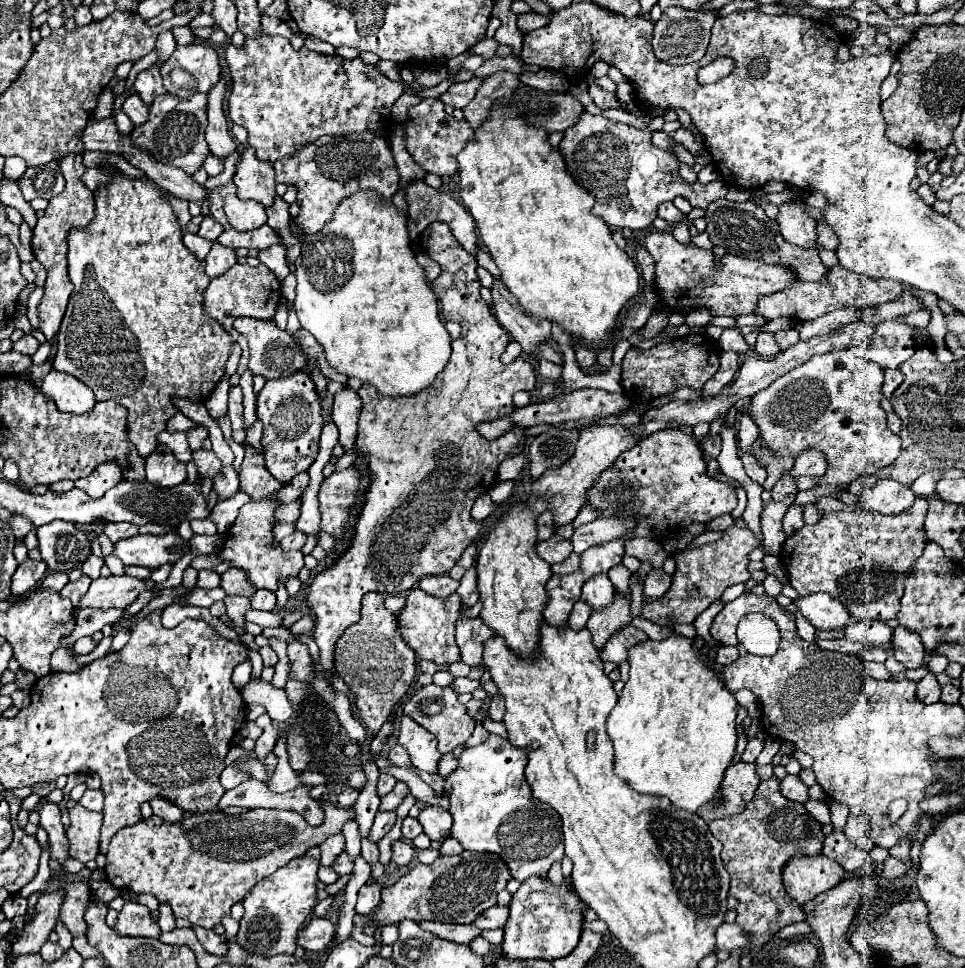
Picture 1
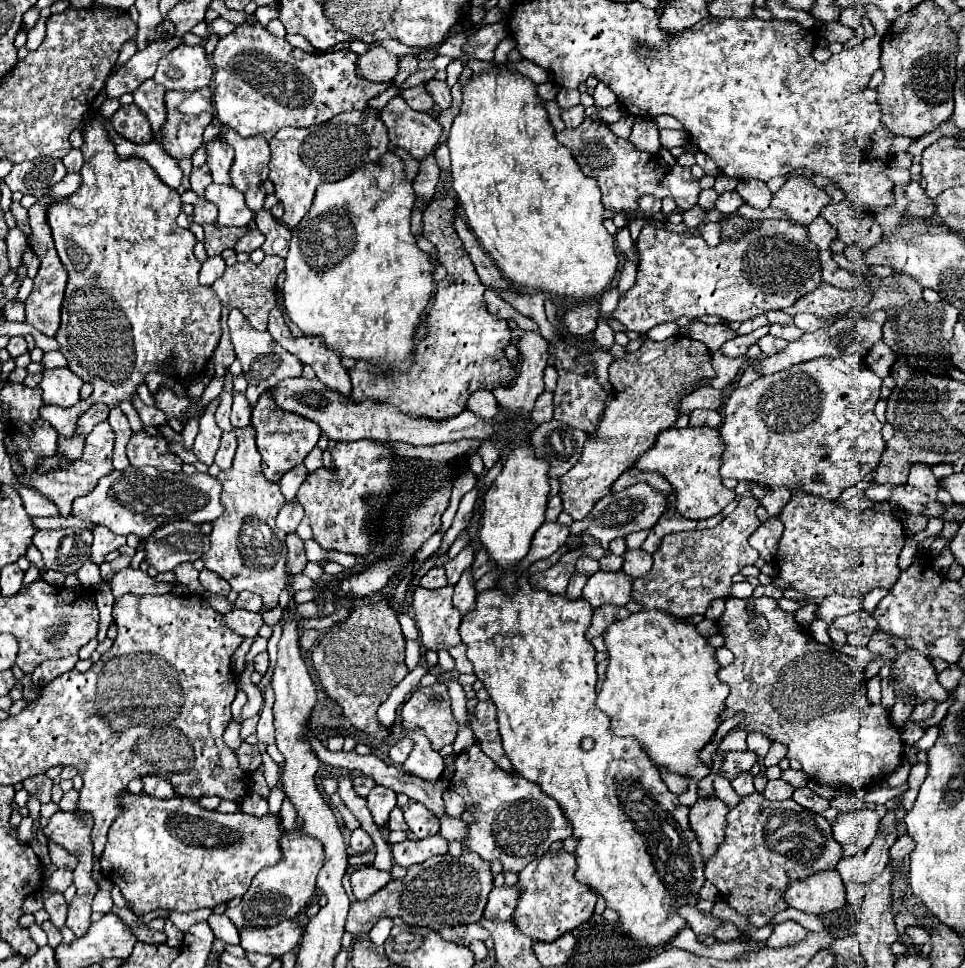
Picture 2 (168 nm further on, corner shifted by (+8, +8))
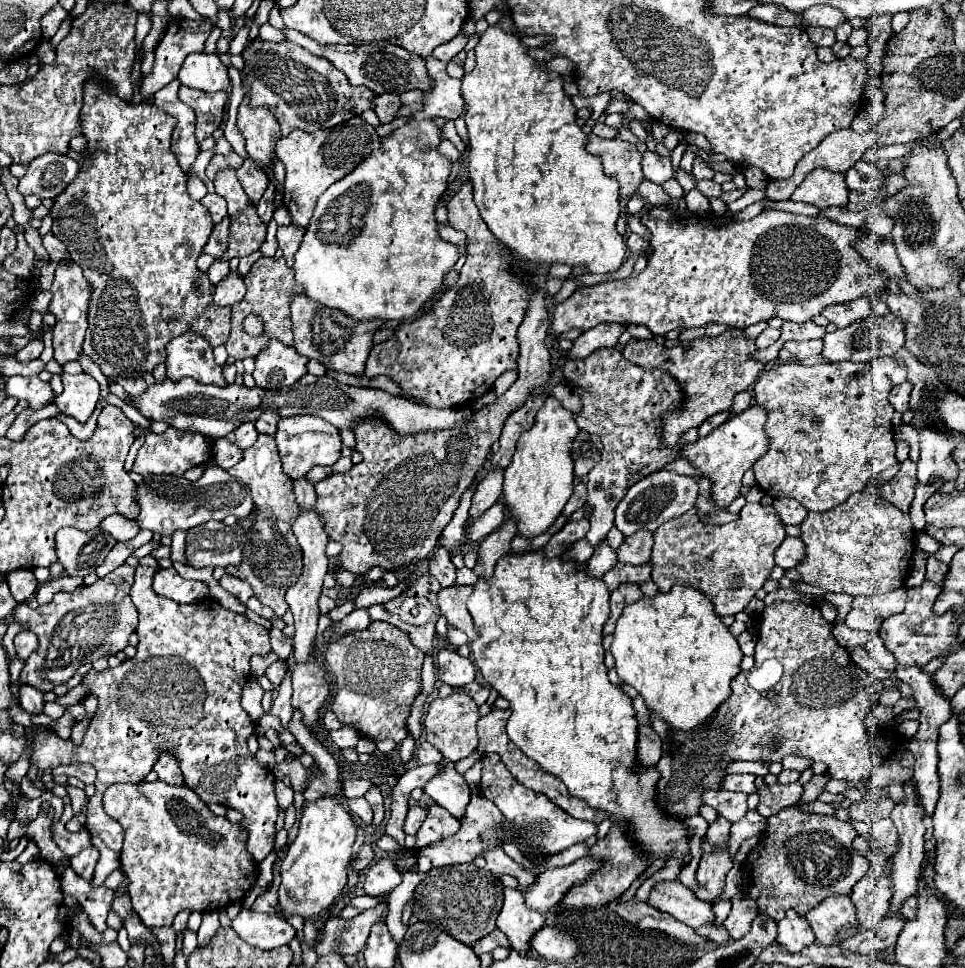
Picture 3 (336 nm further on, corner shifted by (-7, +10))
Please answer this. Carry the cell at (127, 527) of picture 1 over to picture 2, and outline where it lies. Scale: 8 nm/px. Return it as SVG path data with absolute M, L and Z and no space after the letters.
M96 526L92 534L94 534L94 542L92 542L90 560L92 560L94 564L98 564L98 566L104 562L104 558L106 558L110 552L114 552L114 550L118 550L120 546L126 544L126 538L124 538L124 536L112 534L106 526Z

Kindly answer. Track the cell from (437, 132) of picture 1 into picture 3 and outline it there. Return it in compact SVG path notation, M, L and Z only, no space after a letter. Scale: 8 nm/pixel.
M381 94L375 98L375 112L381 120L381 124L389 124L397 118L401 108L401 100L399 94Z

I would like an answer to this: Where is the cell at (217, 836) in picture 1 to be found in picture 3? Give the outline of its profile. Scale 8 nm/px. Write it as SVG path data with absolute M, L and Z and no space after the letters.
M161 780L139 784L113 784L103 795L105 812L125 830L121 870L129 878L129 896L135 912L147 926L171 926L181 910L221 910L239 902L259 880L259 864L247 850L247 828L215 816L207 804L187 786L171 786Z

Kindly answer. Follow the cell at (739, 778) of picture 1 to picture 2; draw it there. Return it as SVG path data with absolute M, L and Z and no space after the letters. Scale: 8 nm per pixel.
M698 798L698 802L690 808L690 828L696 834L696 840L700 844L700 856L704 862L708 862L716 854L718 846L724 842L726 814L728 806L718 798Z

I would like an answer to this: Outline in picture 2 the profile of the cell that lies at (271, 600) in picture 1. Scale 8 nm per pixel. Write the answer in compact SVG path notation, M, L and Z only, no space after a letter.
M240 592L236 602L234 602L234 608L244 608L248 612L260 612L262 610L262 602L258 598L258 594L252 594L252 592Z

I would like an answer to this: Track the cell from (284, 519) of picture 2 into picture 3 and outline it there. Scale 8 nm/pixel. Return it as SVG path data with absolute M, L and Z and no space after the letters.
M297 478L293 482L293 494L297 498L297 504L299 504L299 510L313 510L315 508L315 488L313 484L309 484L305 478Z

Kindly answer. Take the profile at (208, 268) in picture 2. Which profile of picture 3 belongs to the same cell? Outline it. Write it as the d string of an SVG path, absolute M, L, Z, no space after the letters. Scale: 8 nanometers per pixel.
M229 272L225 280L221 280L217 286L215 286L215 304L223 306L233 306L235 302L239 302L241 298L245 296L245 284L243 284L243 278L237 272Z

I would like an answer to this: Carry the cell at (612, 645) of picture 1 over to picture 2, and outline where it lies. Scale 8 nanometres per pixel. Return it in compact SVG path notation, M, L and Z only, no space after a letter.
M604 604L604 606L598 606L594 610L594 616L592 616L592 624L586 632L588 638L596 638L596 636L602 636L602 632L606 630L608 622L614 622L618 620L618 606L614 604Z

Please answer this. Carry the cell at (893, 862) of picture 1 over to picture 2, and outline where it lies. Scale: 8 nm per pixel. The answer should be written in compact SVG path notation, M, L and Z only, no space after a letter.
M904 834L904 836L900 836L898 842L890 848L890 858L892 858L892 860L904 858L904 856L908 856L908 854L914 850L914 846L916 846L916 842L912 840L912 836Z

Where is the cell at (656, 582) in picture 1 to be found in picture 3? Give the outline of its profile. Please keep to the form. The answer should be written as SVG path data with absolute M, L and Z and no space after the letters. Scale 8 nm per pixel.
M639 530L627 536L623 546L617 550L617 558L623 564L649 564L653 548L653 534L649 530Z

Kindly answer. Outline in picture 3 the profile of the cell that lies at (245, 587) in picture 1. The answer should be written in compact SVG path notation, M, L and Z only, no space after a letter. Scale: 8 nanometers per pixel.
M225 574L221 580L219 580L219 584L229 592L229 594L233 594L235 598L239 598L243 604L253 596L253 590L251 590L251 586L247 584L247 582L243 582L243 580L239 580L239 578L235 578L235 576L229 576L229 574Z

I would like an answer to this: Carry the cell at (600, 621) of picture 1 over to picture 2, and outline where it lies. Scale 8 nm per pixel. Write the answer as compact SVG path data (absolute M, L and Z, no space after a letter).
M598 570L596 574L592 574L584 586L584 598L592 604L592 606L600 606L604 602L608 604L616 604L616 606L624 606L630 600L630 592L632 592L632 578L618 570L618 572L604 572Z

